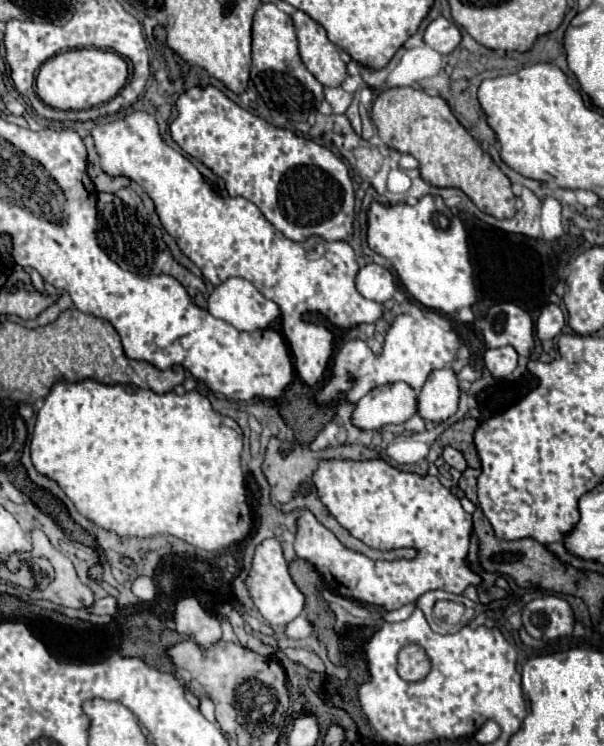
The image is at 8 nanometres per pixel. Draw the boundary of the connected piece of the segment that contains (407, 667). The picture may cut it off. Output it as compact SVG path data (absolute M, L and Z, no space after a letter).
M408 645L398 655L398 673L406 681L418 681L430 671L430 661L416 645Z

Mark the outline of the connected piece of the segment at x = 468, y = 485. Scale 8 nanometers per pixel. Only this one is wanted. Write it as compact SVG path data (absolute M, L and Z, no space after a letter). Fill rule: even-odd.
M466 469L458 481L458 487L466 493L466 497L472 501L472 489L476 489L476 479L480 475L480 469Z

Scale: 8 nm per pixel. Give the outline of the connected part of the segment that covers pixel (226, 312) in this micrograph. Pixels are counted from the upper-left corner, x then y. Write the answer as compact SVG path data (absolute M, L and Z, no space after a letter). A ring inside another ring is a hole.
M230 277L212 291L212 295L208 299L208 311L214 317L230 323L232 327L236 327L240 331L266 329L280 315L280 309L278 309L278 305L274 301L266 299L250 281L240 279L240 277Z

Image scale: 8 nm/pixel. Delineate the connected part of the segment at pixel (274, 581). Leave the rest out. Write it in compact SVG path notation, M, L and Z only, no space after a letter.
M266 539L256 547L254 563L260 563L260 573L252 571L250 573L250 593L254 599L254 605L260 609L260 615L270 623L270 625L286 625L292 619L296 619L302 609L304 609L304 595L302 591L294 585L290 573L288 573L288 563L282 553L282 545L276 539Z

